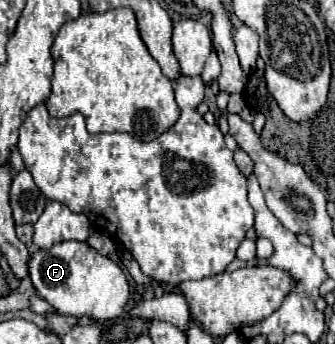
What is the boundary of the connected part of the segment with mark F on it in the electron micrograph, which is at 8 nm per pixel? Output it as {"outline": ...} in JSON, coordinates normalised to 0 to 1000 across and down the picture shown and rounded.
{"outline":[[[185,701],[167,706],[155,724],[113,724],[90,741],[84,794],[107,852],[185,916],[275,916],[293,933],[328,933],[364,916],[382,875],[388,828],[370,788],[334,753],[304,747],[263,706]]]}

